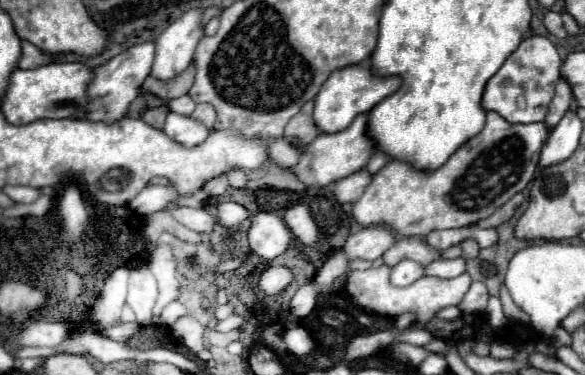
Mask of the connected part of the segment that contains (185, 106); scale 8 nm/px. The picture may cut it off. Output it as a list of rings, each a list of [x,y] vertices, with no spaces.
[[[185,94],[185,96],[179,96],[179,98],[173,98],[173,100],[169,100],[167,102],[167,110],[169,112],[177,112],[177,114],[193,114],[193,108],[195,108],[197,104],[193,102],[193,98],[189,96],[189,94]]]

